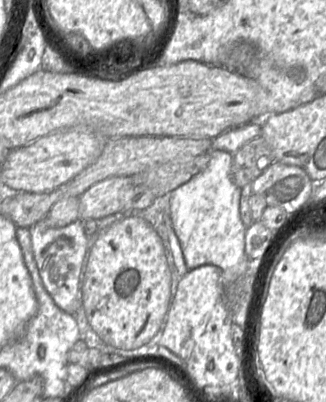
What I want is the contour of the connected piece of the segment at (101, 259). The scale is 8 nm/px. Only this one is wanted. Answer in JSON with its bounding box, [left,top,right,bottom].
[81,214,181,350]

